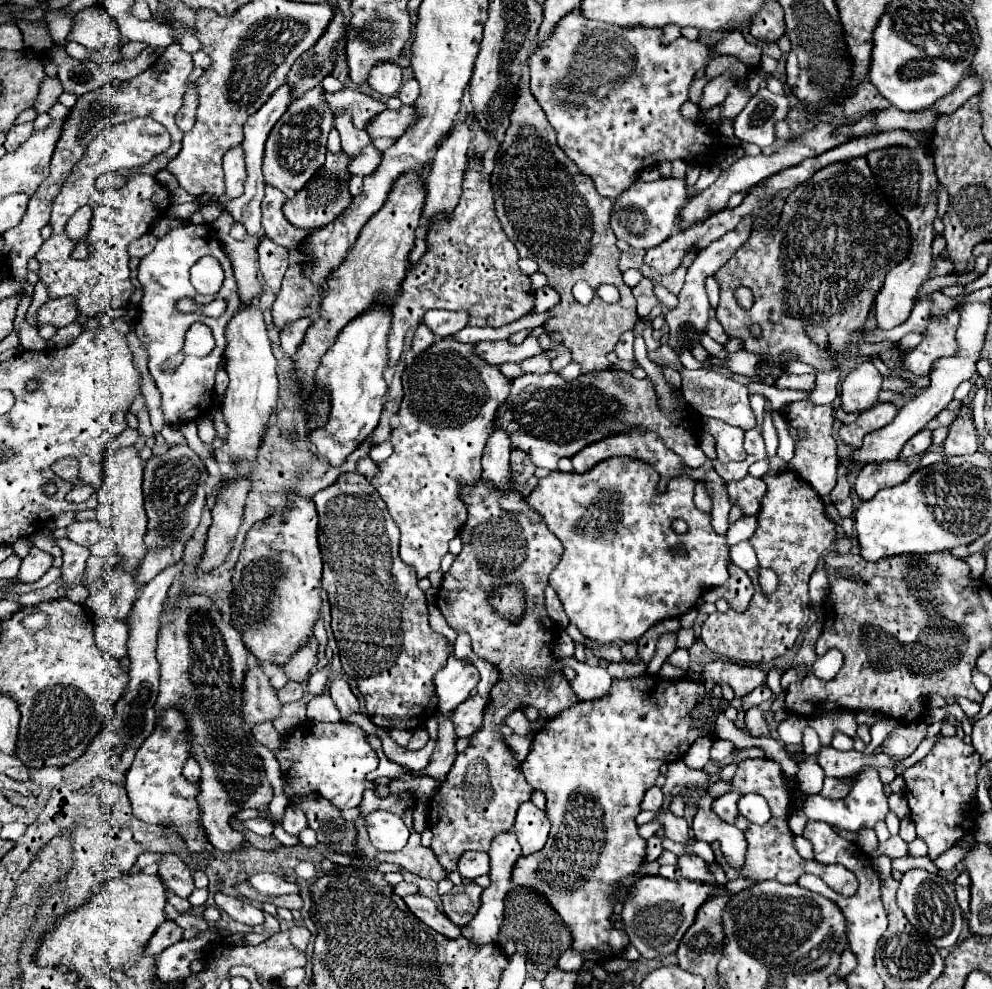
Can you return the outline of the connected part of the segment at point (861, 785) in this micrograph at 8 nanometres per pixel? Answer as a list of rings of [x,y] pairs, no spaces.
[[[862,768],[862,772],[854,774],[850,780],[850,792],[842,800],[828,800],[818,796],[808,796],[804,802],[802,812],[808,816],[808,820],[822,820],[830,826],[838,826],[844,830],[858,832],[860,828],[874,828],[876,822],[884,820],[888,814],[888,798],[884,796],[882,782],[878,778],[878,772],[872,768]]]

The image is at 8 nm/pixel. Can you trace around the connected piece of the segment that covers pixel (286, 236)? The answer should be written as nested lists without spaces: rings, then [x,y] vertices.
[[[266,186],[266,196],[262,200],[264,234],[282,248],[288,248],[288,250],[302,248],[302,240],[306,240],[306,236],[310,236],[310,230],[292,228],[292,224],[282,214],[284,202],[286,202],[286,196],[278,188]]]

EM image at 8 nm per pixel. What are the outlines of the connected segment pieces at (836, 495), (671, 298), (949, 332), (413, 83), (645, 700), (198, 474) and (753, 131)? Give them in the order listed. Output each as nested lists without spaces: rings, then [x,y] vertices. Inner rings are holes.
[[[840,476],[836,488],[830,492],[830,498],[832,498],[832,502],[836,504],[836,502],[840,502],[840,500],[846,500],[848,494],[850,494],[850,482],[848,482],[846,476]]]
[[[654,284],[654,296],[656,296],[656,298],[658,298],[658,302],[660,302],[662,306],[666,306],[668,310],[676,308],[676,304],[678,304],[678,298],[676,298],[672,292],[668,292],[666,288],[658,286],[658,284]]]
[[[948,312],[942,320],[930,320],[926,332],[922,332],[924,340],[908,354],[902,354],[902,368],[916,376],[926,376],[940,356],[954,356],[958,322],[958,312]]]
[[[408,80],[402,84],[402,88],[398,90],[398,98],[402,100],[402,104],[414,104],[416,98],[420,94],[420,88],[418,88],[418,80]]]
[[[658,674],[616,678],[612,680],[610,692],[606,696],[590,702],[578,702],[574,708],[566,708],[566,712],[548,718],[546,724],[534,734],[530,754],[522,762],[522,772],[534,790],[546,794],[550,836],[542,850],[526,858],[518,858],[512,882],[534,888],[552,904],[574,936],[574,950],[596,950],[602,958],[610,958],[618,956],[628,946],[628,936],[612,922],[612,912],[620,882],[636,874],[646,854],[646,840],[640,838],[634,818],[640,812],[644,792],[654,786],[660,766],[684,758],[688,748],[698,738],[716,736],[712,716],[692,716],[692,712],[702,704],[710,704],[718,712],[726,710],[724,700],[716,700],[702,682],[666,680]]]
[[[184,442],[176,444],[162,456],[154,456],[144,466],[144,508],[148,514],[148,532],[146,532],[146,556],[134,572],[138,584],[148,584],[158,572],[170,564],[180,562],[184,554],[184,544],[192,538],[194,528],[200,522],[202,508],[206,504],[206,466],[200,456]]]
[[[760,88],[748,106],[736,116],[734,136],[742,142],[768,148],[774,142],[774,124],[778,120],[784,120],[788,110],[788,96],[776,96],[768,88]],[[766,106],[772,106],[772,112],[768,116],[764,110]]]

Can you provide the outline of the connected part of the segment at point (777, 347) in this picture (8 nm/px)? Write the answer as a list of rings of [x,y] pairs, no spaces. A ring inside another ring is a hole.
[[[850,158],[834,162],[818,172],[786,198],[780,222],[774,230],[754,230],[746,244],[714,274],[720,284],[720,306],[716,318],[728,336],[744,340],[748,352],[778,358],[782,350],[798,354],[800,362],[814,366],[816,370],[834,370],[832,362],[820,358],[818,346],[806,336],[804,320],[824,326],[830,336],[830,354],[836,360],[852,348],[852,340],[860,336],[866,316],[874,306],[874,298],[884,284],[886,272],[906,258],[910,248],[906,220],[888,204],[886,196],[878,190],[866,158]],[[746,286],[754,294],[754,306],[742,310],[734,298],[734,288]],[[756,322],[762,328],[760,338],[750,336],[750,324]]]

